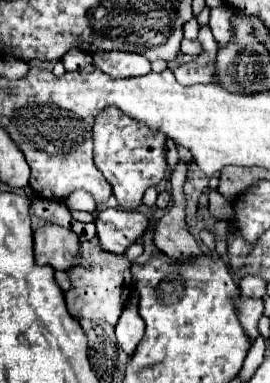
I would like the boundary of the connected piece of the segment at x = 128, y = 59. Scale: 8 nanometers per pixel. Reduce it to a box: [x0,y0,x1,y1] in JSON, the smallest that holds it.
[93,51,151,79]

